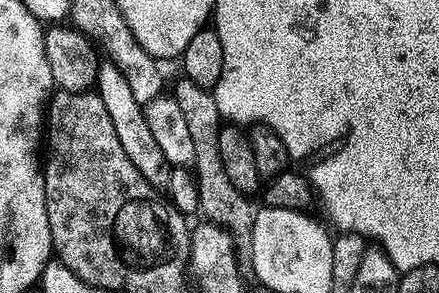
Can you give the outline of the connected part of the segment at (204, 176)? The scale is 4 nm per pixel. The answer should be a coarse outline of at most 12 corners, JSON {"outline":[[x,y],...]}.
{"outline":[[177,77],[203,221],[251,263],[256,210],[222,169],[216,96]]}

